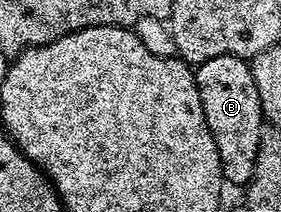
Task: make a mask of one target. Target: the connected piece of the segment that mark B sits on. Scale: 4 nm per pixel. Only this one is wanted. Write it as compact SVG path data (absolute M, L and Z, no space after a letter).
M224 54L201 63L196 67L195 77L207 128L211 128L215 148L219 148L221 177L228 185L230 182L244 188L253 179L255 156L259 152L259 132L263 125L259 88L255 88L252 65L246 59Z

